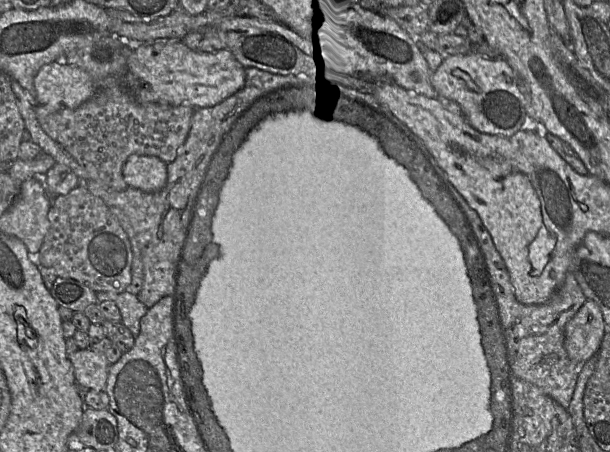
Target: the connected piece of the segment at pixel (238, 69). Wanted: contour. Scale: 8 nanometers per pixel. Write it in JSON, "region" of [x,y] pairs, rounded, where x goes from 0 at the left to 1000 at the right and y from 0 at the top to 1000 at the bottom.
{"region":[[[297,86],[239,91],[215,113],[208,150],[211,199],[226,221],[282,235],[351,235],[402,186],[402,150],[374,108],[336,117],[308,106]]]}

